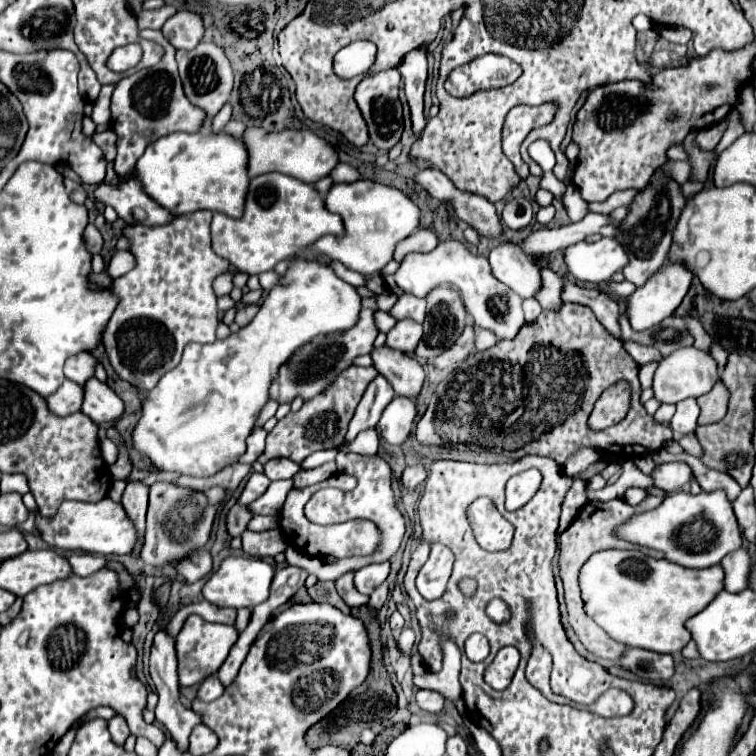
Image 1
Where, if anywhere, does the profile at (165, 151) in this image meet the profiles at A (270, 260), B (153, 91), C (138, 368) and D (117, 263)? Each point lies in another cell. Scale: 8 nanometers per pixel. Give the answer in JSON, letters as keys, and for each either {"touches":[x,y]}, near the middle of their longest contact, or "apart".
{"A":{"touches":[243,209]},"B":{"touches":[160,137]},"C":{"touches":[194,211]},"D":"apart"}

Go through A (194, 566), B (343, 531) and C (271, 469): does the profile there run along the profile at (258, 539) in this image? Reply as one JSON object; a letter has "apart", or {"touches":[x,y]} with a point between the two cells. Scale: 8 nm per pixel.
{"A":"apart","B":{"touches":[283,534]},"C":"apart"}

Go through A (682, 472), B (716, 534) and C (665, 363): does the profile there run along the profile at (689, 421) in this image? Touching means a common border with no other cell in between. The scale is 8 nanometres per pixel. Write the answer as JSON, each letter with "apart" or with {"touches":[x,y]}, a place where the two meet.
{"A":"apart","B":"apart","C":{"touches":[686,397]}}

